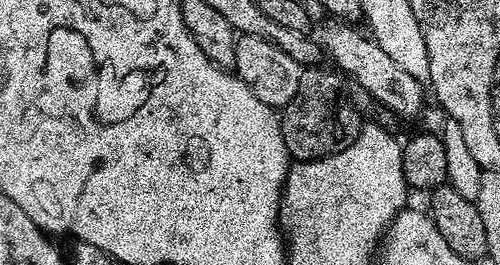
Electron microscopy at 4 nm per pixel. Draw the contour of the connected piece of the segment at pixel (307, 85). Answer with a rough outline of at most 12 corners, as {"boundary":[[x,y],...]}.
{"boundary":[[303,67],[280,116],[294,162],[352,146],[364,123],[342,72]]}

